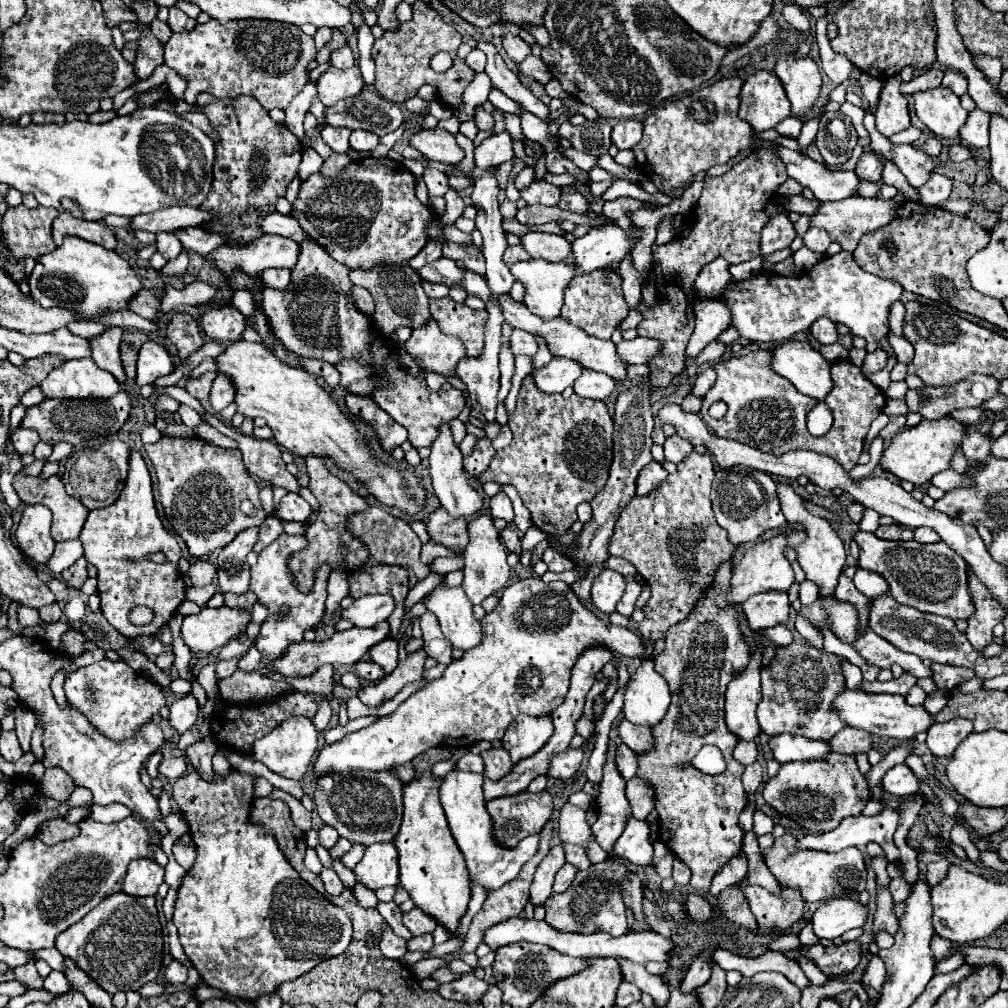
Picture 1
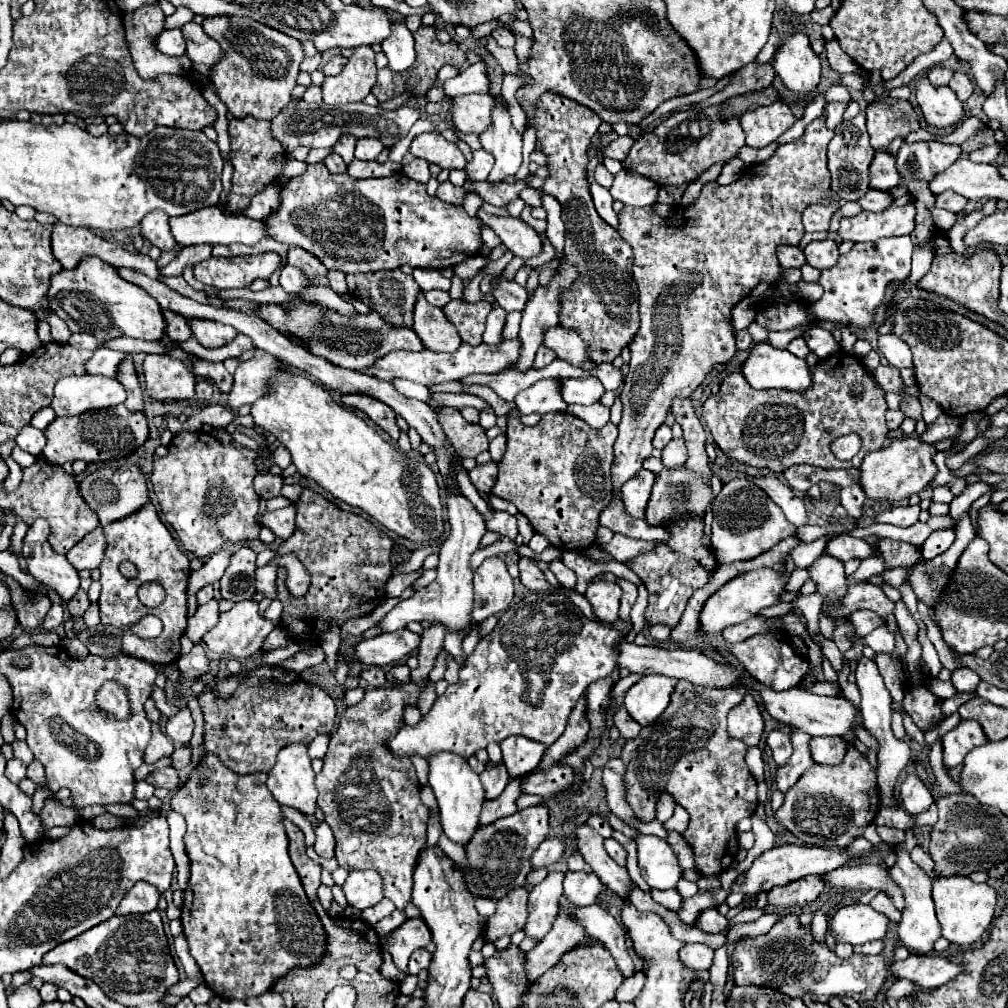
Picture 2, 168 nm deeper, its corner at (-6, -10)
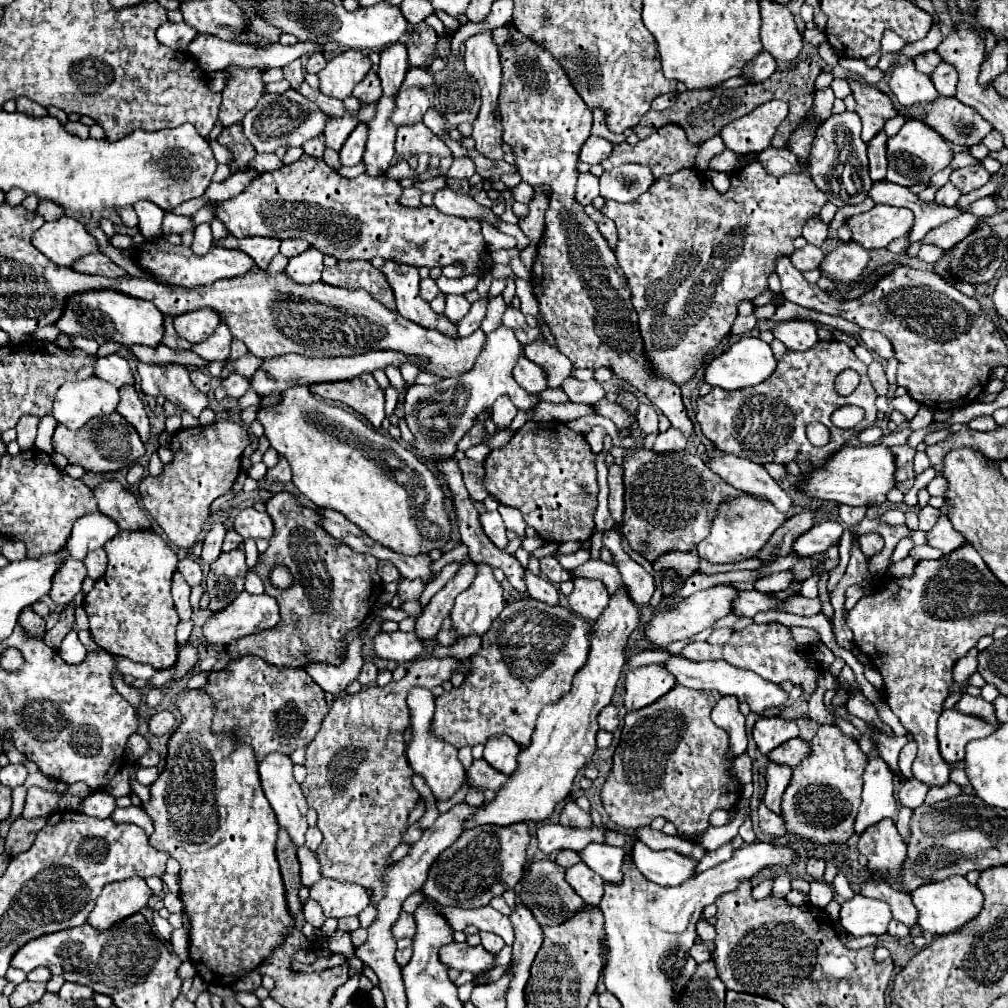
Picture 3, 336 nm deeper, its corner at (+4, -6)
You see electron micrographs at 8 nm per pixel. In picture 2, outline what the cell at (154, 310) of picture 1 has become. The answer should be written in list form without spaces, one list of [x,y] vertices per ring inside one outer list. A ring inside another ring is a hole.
[[[163,310],[163,318],[167,320],[167,336],[171,336],[173,340],[187,340],[187,338],[191,338],[191,328],[189,328],[189,322],[183,318],[183,316],[179,316],[179,314],[175,314],[175,312],[167,312],[167,310]]]

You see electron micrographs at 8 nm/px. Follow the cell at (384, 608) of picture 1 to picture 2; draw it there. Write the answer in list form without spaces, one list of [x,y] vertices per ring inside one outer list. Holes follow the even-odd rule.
[[[445,484],[445,502],[447,502],[447,522],[449,522],[449,528],[451,528],[451,534],[449,538],[443,542],[441,546],[441,552],[439,552],[439,566],[437,566],[437,578],[427,586],[427,588],[421,588],[419,592],[415,592],[409,600],[403,600],[399,602],[377,626],[383,630],[383,632],[395,632],[399,628],[405,628],[409,622],[423,622],[427,620],[429,624],[443,624],[447,628],[447,632],[461,632],[465,628],[471,628],[473,626],[473,620],[471,620],[471,608],[473,608],[473,574],[469,570],[469,558],[471,554],[477,550],[483,534],[487,532],[487,526],[485,526],[485,516],[465,498],[465,494],[459,490],[459,492],[451,492],[451,488],[447,488]]]

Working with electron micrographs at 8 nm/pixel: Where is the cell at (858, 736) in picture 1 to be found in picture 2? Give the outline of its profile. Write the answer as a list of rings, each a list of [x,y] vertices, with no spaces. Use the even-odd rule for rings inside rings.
[[[823,736],[823,738],[815,738],[811,742],[811,754],[813,760],[817,764],[841,764],[843,756],[847,754],[847,740],[839,738],[839,736]]]

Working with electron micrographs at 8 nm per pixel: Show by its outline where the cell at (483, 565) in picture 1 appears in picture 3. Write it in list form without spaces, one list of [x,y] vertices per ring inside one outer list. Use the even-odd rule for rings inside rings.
[[[487,564],[477,566],[477,578],[473,584],[455,598],[451,610],[453,630],[457,638],[463,636],[483,636],[489,632],[493,620],[505,608],[503,588],[493,578],[493,568]]]

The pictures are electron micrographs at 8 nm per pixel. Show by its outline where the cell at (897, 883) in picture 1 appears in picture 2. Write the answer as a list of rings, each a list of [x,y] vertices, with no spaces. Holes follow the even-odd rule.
[[[857,864],[857,866],[841,866],[831,874],[821,876],[821,880],[833,890],[883,890],[890,896],[894,906],[902,911],[905,900],[901,888],[895,886],[889,872],[877,864]]]

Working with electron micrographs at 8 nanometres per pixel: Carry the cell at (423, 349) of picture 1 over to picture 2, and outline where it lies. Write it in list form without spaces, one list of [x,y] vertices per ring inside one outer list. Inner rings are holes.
[[[423,294],[417,298],[413,330],[417,332],[419,340],[423,340],[423,346],[433,352],[455,352],[463,344],[453,324],[443,316],[439,308],[431,306]]]

